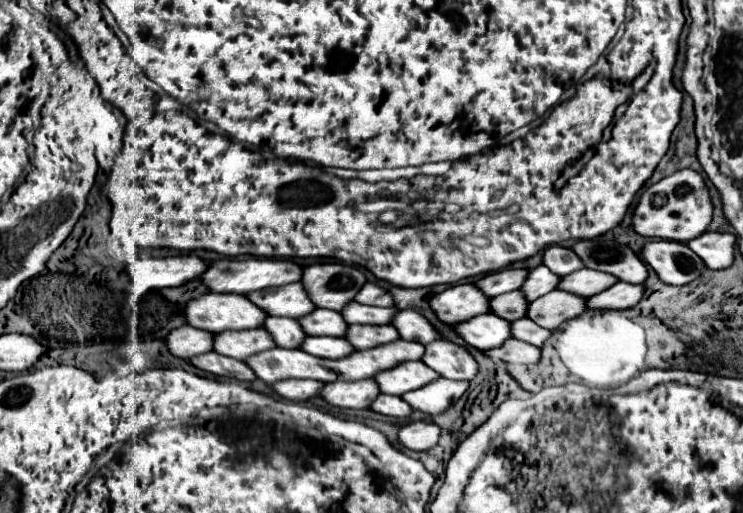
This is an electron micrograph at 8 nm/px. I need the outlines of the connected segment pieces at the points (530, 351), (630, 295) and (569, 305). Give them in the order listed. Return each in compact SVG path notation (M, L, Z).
M507 339L501 347L485 351L485 355L505 363L537 363L541 357L541 349L519 339Z
M615 283L587 299L587 309L629 309L641 299L641 285Z
M555 289L555 291L535 299L533 303L529 303L527 317L531 321L535 321L539 327L555 331L561 323L577 317L583 311L585 311L585 299L581 299L573 293Z

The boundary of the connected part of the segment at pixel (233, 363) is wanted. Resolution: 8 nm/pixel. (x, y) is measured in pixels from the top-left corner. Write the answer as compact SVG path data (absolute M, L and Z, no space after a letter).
M209 351L209 353L203 353L203 355L191 357L189 363L195 365L197 369L207 371L207 373L213 373L217 377L233 377L237 381L255 381L253 371L243 361L237 361L237 359L219 355L215 351Z

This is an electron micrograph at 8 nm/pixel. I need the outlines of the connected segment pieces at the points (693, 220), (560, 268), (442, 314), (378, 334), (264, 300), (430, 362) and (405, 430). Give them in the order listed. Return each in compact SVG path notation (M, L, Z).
M681 169L643 191L633 211L633 229L643 237L687 243L707 229L711 223L711 213L713 205L703 177L693 169Z
M547 247L545 249L545 267L549 267L555 275L563 277L563 275L569 275L577 269L581 269L581 261L577 261L577 255L571 251L571 249L565 249L565 247Z
M465 283L449 287L443 293L437 293L429 305L439 321L453 325L477 317L481 313L487 313L489 297L485 297L475 285Z
M349 325L345 339L353 345L353 349L363 351L369 347L385 345L389 341L397 341L397 333L393 325Z
M289 283L245 295L251 303L275 317L303 317L315 309L301 283Z
M437 339L429 343L421 361L445 379L471 381L477 375L477 363L467 353L467 349L449 341Z
M413 421L399 429L397 439L411 451L427 451L437 445L441 429L431 421Z

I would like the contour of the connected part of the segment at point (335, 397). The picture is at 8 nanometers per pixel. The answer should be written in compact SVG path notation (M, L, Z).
M371 379L333 381L329 385L323 385L319 391L321 399L341 409L367 409L377 395L379 395L377 383L373 383Z

